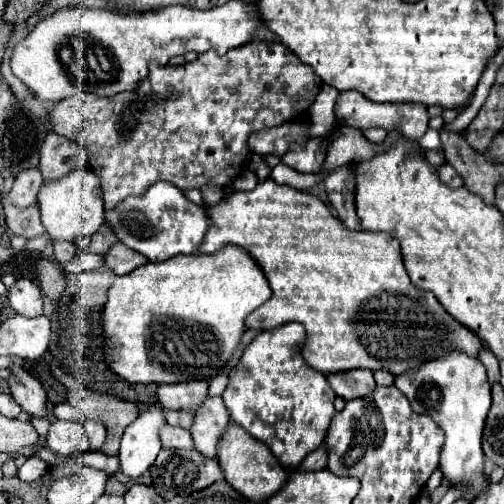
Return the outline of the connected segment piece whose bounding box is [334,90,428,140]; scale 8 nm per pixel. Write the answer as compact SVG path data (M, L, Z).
M354 90L352 92L340 92L334 110L336 110L336 118L340 122L344 122L346 126L352 126L352 128L360 128L360 130L374 128L374 126L380 126L384 130L398 128L410 140L420 140L426 134L426 130L428 130L426 106L416 106L416 104L390 104L390 102L378 104L378 102L372 102L372 100L364 98L362 94L356 94Z

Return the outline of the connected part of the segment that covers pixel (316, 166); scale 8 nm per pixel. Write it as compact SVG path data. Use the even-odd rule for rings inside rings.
M312 138L312 142L304 146L292 146L288 154L284 154L282 162L298 172L318 172L322 168L326 156L326 140L324 138ZM322 140L322 146L320 146Z

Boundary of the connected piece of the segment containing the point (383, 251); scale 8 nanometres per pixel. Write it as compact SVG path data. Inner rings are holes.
M268 178L266 182L258 184L256 190L248 192L248 194L240 194L240 192L234 192L232 198L228 198L226 202L222 200L220 204L216 206L208 206L208 212L212 216L212 230L208 230L208 238L204 238L204 246L200 246L200 252L204 254L210 254L210 252L216 252L220 250L224 244L232 242L232 244L240 244L240 246L246 246L246 250L250 252L250 256L262 266L268 282L270 282L270 288L272 288L272 298L260 306L260 310L254 310L250 316L248 316L248 328L256 328L256 330L272 330L276 326L282 326L286 322L300 322L306 326L306 346L304 346L304 358L308 358L310 366L322 374L338 374L338 372L348 372L348 370L358 370L358 368L368 368L372 372L376 370L386 370L386 372L392 372L394 376L400 376L408 370L418 370L424 362L428 360L436 360L440 356L446 356L450 354L452 350L454 352L464 352L466 356L470 358L478 358L480 350L484 348L484 342L482 338L462 326L460 322L456 322L444 308L442 304L436 300L436 296L432 292L424 292L424 290L418 290L412 286L410 282L410 276L404 268L404 258L402 258L402 250L396 242L396 238L384 234L384 232L352 232L344 226L344 222L340 218L336 218L332 214L332 210L322 202L318 200L316 196L310 196L306 192L300 192L292 186L286 186L286 184L276 184L272 178Z

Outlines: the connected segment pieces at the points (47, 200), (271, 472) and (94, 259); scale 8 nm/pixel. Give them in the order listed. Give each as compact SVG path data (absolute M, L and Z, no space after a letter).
M78 166L72 174L44 184L38 194L42 210L42 224L54 242L68 240L76 242L78 236L92 236L104 224L104 202L100 194L100 178L92 174L88 166Z
M230 422L224 438L220 440L220 450L216 456L218 464L224 470L226 482L232 484L244 498L254 500L254 502L266 502L270 496L274 496L288 480L288 472L284 470L284 466L274 458L274 454L270 452L270 448L252 438L246 430L242 430L238 424Z
M82 252L78 254L72 262L64 264L64 270L68 270L68 274L80 274L80 272L88 272L88 270L96 270L100 266L104 266L104 254L92 254L92 252Z

